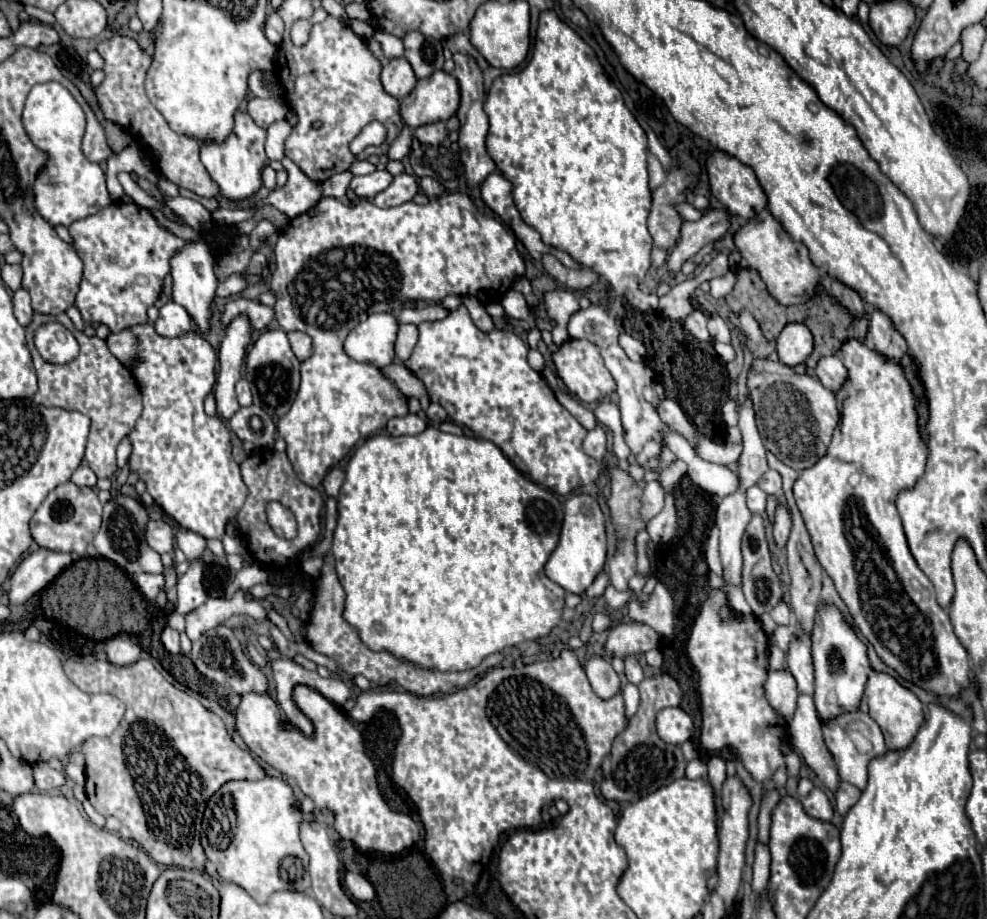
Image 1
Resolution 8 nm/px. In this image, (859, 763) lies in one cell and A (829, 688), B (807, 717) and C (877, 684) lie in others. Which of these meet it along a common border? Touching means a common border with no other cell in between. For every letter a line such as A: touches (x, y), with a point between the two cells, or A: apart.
A: touches (840, 713)
B: touches (829, 752)
C: touches (879, 728)

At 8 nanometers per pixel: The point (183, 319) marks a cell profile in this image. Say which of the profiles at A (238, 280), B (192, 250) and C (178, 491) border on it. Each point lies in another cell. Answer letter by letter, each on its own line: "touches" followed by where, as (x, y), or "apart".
A: apart
B: touches (182, 306)
C: touches (168, 336)

